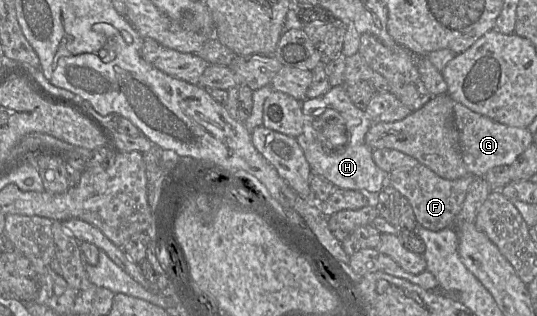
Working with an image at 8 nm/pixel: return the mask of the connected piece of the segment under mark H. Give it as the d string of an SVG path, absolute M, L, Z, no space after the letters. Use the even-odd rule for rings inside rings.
M345 85L331 87L323 96L302 101L304 114L303 132L296 138L313 174L330 181L336 188L358 190L372 198L388 184L388 174L373 161L373 150L365 143L365 136L373 122L365 111L350 100ZM332 117L343 118L346 126L346 142L343 146L333 146L324 137L324 126Z

